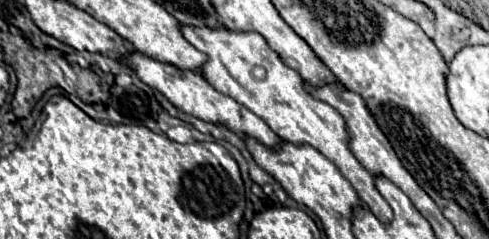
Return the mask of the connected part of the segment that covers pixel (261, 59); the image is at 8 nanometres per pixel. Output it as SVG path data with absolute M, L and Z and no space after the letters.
M183 27L185 39L207 55L207 63L203 65L201 73L213 87L229 97L233 97L237 103L247 107L251 113L261 117L283 141L293 145L311 145L319 153L323 153L331 163L337 165L337 169L343 173L343 177L353 185L361 201L381 219L381 223L391 223L393 211L389 203L381 197L381 193L375 187L375 179L371 173L361 167L361 163L355 159L353 151L349 151L349 131L345 131L345 119L327 105L325 101L315 99L307 89L299 75L299 71L293 71L257 33L235 33L229 29L211 31L207 27L195 29L195 27Z

